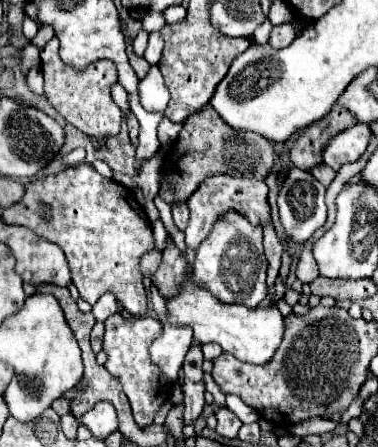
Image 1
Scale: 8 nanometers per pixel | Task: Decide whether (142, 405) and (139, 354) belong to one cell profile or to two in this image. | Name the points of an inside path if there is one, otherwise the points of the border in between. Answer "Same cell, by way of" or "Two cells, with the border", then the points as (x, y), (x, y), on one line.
Same cell, by way of (140, 380)

